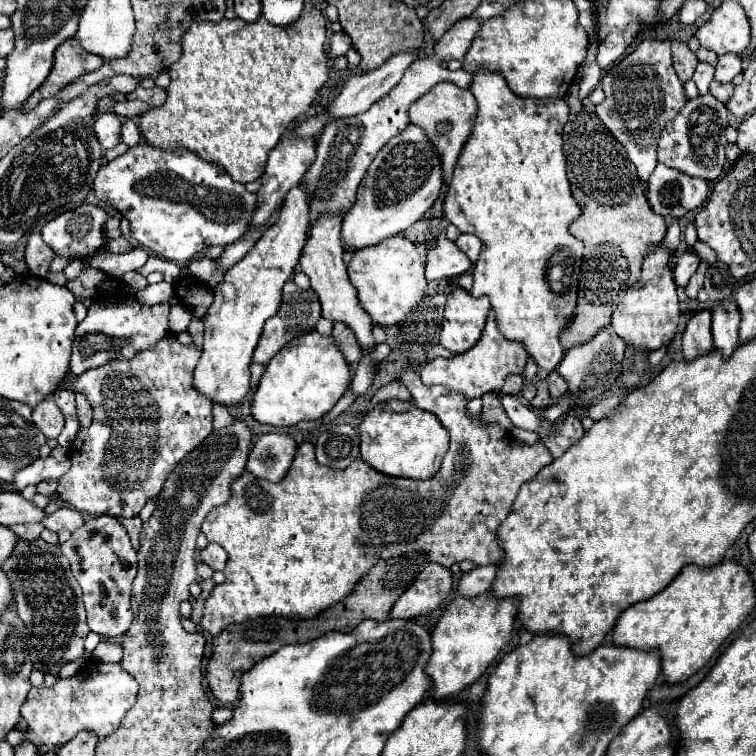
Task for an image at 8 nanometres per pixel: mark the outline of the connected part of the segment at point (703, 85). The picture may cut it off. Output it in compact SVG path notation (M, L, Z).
M700 62L700 64L696 66L696 72L694 72L694 78L692 78L692 80L696 82L698 92L700 92L700 94L706 94L706 92L708 92L708 84L712 82L712 78L714 78L714 66Z

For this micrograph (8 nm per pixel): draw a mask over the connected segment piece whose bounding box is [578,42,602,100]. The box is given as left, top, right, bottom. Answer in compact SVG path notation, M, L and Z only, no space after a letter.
M592 42L588 46L584 64L578 70L578 74L580 74L580 100L584 100L592 90L596 90L600 84L600 78L602 78L602 70L598 68L598 62L596 62L596 46L598 46L596 42Z

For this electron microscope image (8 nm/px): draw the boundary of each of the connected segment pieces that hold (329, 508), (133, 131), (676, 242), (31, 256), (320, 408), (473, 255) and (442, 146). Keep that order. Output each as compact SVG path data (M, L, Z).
M410 372L410 376L400 376L402 384L406 388L410 388L410 394L414 398L414 404L418 408L424 408L432 414L438 416L438 420L442 422L442 426L446 428L448 436L450 436L450 450L446 452L444 460L442 460L442 468L438 470L438 474L434 478L428 478L428 480L406 480L406 478L392 478L392 476L386 476L386 474L378 474L374 468L370 468L370 464L366 464L364 460L356 460L352 466L348 466L346 470L334 470L334 468L326 468L322 464L318 464L316 456L314 456L314 444L312 442L302 442L298 446L298 452L296 452L296 458L288 470L288 474L280 480L280 482L268 482L268 480L260 480L256 476L252 476L250 472L244 470L244 474L232 484L232 498L228 500L228 504L224 506L218 506L214 508L202 522L202 534L208 538L208 542L216 542L220 544L226 552L228 552L228 562L226 562L226 568L224 568L224 574L226 574L226 580L218 586L214 586L210 598L206 600L206 608L204 608L204 618L200 622L202 630L204 632L210 632L212 636L218 636L218 632L222 632L226 626L230 624L242 624L246 620L252 620L252 618L260 618L260 616L286 616L286 618L314 618L318 612L326 610L330 604L336 604L338 600L344 600L352 590L354 590L354 584L358 580L362 580L362 576L366 576L366 570L370 570L370 566L362 566L362 560L366 556L376 556L380 560L388 560L392 556L402 556L406 552L412 552L412 550L420 550L420 552L428 552L430 554L430 560L432 562L438 562L446 568L450 568L452 564L456 562L462 562L462 560L472 560L476 566L486 566L486 564L498 564L504 556L500 544L498 544L498 526L502 524L502 520L506 520L508 512L510 512L510 506L512 502L516 500L516 494L520 490L520 486L526 482L526 480L532 480L540 468L548 466L552 462L552 456L548 452L548 448L544 444L534 444L534 446L522 446L522 444L516 444L514 440L504 440L508 436L506 430L502 430L500 426L482 426L478 418L468 418L464 414L466 410L466 398L460 394L460 392L452 392L450 388L446 386L424 386L420 376Z
M124 120L122 124L122 142L126 146L136 146L140 142L140 130L134 120Z
M672 220L668 224L668 232L666 232L666 238L662 240L662 244L666 244L666 248L672 248L672 250L676 250L680 246L680 228L678 228L676 220Z
M32 232L28 236L28 244L26 244L26 254L24 254L24 262L28 264L30 272L34 272L40 278L46 278L48 274L48 266L54 260L54 250L50 246L44 244L40 232Z
M310 330L286 344L270 362L252 396L252 416L262 424L294 426L300 420L318 420L350 390L350 364L332 336Z
M460 234L458 240L456 240L456 244L458 244L458 248L460 248L462 252L468 254L468 258L470 258L472 262L476 262L476 258L478 258L478 254L480 254L480 248L482 248L482 242L480 242L474 234Z
M440 82L440 84L436 84L430 92L426 92L422 98L418 98L410 106L410 120L412 120L412 124L418 124L426 132L432 148L440 156L442 174L444 174L444 184L446 186L450 182L452 168L456 164L458 152L460 152L462 144L468 140L468 136L472 132L476 110L478 110L478 106L474 104L472 92L466 90L466 88L458 88L452 82Z

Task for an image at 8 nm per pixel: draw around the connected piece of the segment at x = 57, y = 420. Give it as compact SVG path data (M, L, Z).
M46 398L34 408L32 422L46 434L46 438L56 438L64 428L64 414L52 398Z

